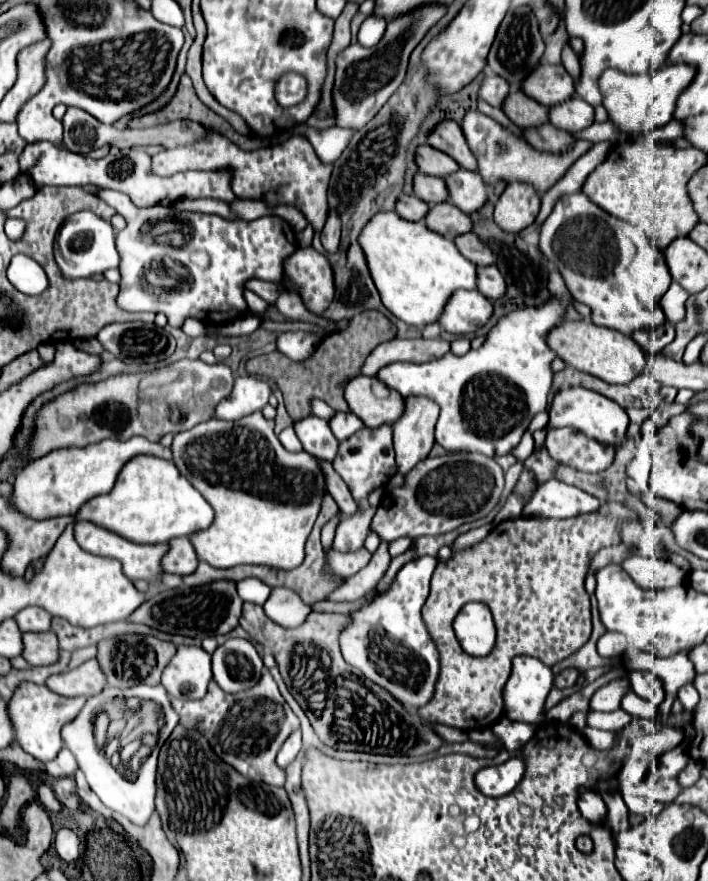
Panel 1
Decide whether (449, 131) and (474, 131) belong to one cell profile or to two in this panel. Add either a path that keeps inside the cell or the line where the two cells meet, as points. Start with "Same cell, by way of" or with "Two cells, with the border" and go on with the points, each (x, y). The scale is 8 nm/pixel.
Two cells, with the border (460, 124), (462, 130), (464, 131), (465, 137), (468, 139), (469, 147), (472, 148), (473, 153), (477, 156), (478, 164), (480, 164), (479, 172)

